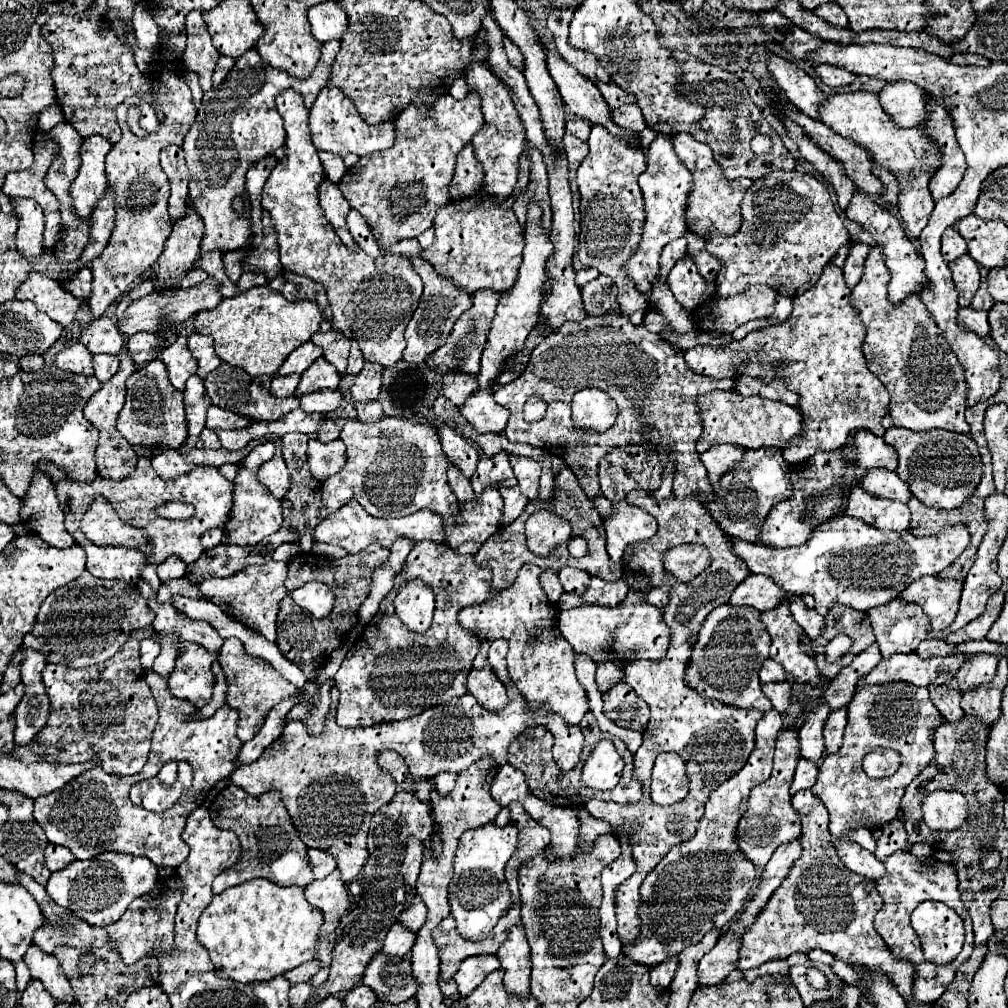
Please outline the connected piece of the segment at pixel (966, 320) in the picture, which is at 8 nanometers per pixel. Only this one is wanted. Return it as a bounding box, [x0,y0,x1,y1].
[958,308,990,338]

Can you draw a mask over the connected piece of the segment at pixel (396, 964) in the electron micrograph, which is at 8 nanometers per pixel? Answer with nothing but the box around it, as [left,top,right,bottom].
[364,952,418,1004]

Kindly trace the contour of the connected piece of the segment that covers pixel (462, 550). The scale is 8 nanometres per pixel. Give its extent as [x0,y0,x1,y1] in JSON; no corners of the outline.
[444,490,504,554]

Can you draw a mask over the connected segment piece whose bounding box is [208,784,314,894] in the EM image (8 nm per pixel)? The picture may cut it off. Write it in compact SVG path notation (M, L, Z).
M232 784L232 786L226 786L214 798L208 810L216 828L232 830L242 844L240 862L232 866L232 870L226 870L214 880L212 884L214 894L220 894L226 888L238 886L254 878L266 878L278 886L302 886L302 888L314 880L312 870L308 866L306 846L300 842L296 828L292 826L292 820L286 814L286 806L280 800L280 792L270 790L260 796L252 796Z

